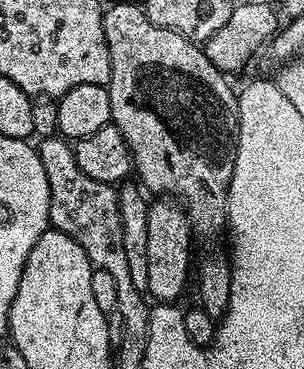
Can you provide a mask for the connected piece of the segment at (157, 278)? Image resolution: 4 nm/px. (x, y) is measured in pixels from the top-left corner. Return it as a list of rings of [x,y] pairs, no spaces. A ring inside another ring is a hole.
[[[155,199],[148,204],[149,228],[146,229],[148,236],[145,239],[145,255],[149,259],[149,283],[146,292],[159,303],[175,303],[180,299],[183,288],[189,285],[189,276],[193,271],[193,257],[191,261],[191,221],[187,217],[187,211],[179,203],[171,199]]]

